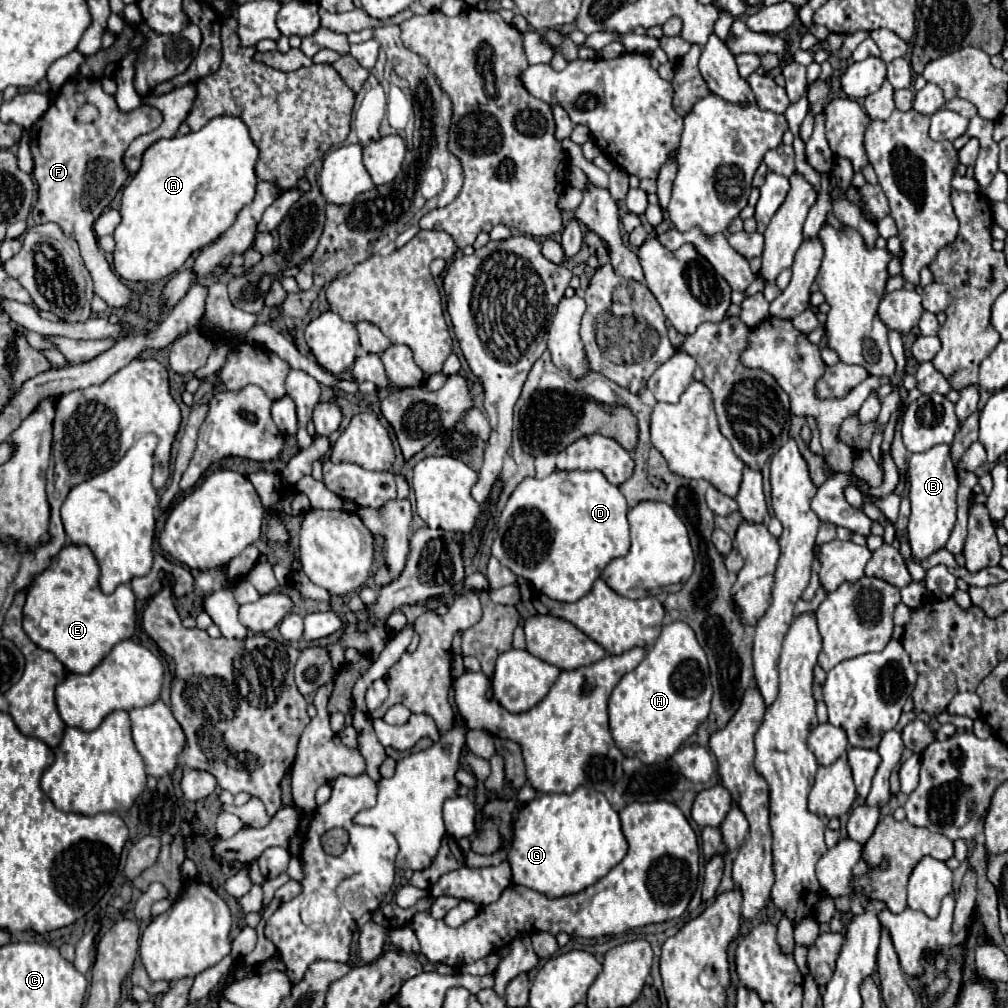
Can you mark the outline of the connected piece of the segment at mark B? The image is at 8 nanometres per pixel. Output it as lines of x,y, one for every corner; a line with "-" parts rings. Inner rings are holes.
940,444
922,454
912,454
908,460
910,470
910,502
912,514
908,522
908,540
912,548
912,560
922,562
932,552
946,546
956,522
956,492
958,480
954,472
954,462
950,458
950,446

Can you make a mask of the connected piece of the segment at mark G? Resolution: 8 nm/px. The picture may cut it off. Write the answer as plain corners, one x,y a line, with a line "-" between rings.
580,786
572,794
540,794
532,802
520,806
514,822
514,838
508,852
508,862
512,866
514,884
528,886
548,898
562,898
568,894
578,894
580,890
596,884
626,856
626,852
628,842
622,834
618,812
612,810
604,794

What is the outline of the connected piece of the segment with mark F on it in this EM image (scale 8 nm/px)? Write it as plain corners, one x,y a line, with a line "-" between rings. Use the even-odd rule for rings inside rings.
76,74
60,88
46,114
30,128
30,150
36,164
32,174
40,184
38,202
32,208
32,218
36,224
56,222
62,228
64,236
78,242
82,260
94,282
94,292
108,306
126,306
130,302
130,288
126,288
122,280
110,270
104,252
96,244
92,226
130,176
128,170
124,170
124,150
134,138
156,130
160,122
162,114
152,106
140,106
132,112
120,112
114,96
108,96
102,90
100,80
-
84,102
92,102
100,110
98,120
92,124
74,122
76,110

